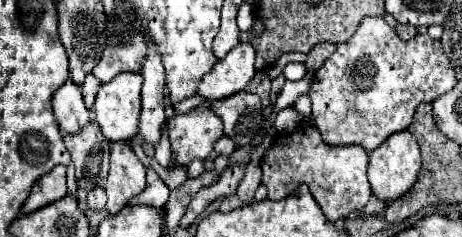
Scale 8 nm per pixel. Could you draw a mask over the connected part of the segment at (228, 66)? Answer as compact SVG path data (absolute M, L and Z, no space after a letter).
M239 42L215 68L203 78L199 94L209 100L227 98L247 86L255 74L255 48L249 42Z

